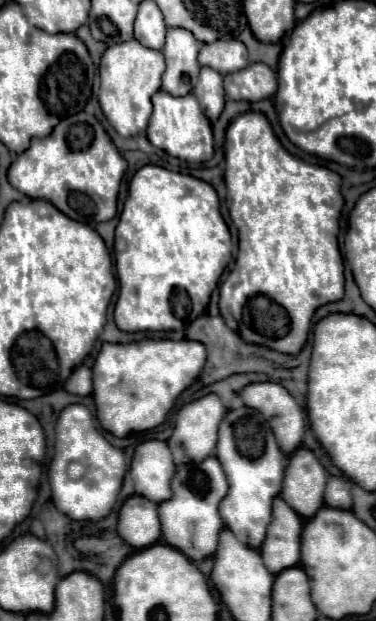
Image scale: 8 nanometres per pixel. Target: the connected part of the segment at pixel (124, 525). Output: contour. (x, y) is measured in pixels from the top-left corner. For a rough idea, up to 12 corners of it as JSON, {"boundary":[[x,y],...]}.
{"boundary":[[130,496],[118,534],[132,548],[160,538],[158,506]]}

